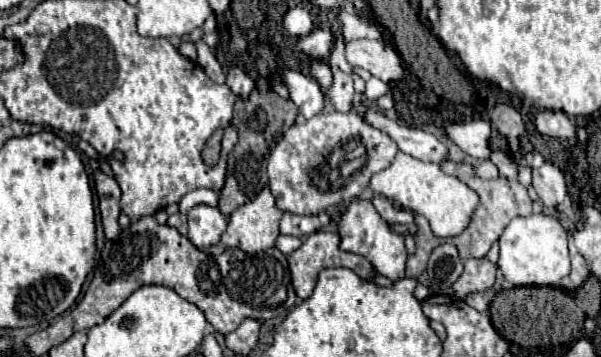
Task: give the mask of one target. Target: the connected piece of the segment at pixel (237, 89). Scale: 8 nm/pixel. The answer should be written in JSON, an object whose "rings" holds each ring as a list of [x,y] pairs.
{"rings":[[[232,67],[226,75],[226,85],[234,91],[236,97],[240,99],[248,99],[250,93],[254,91],[254,79],[250,79],[250,75],[246,71],[242,71],[240,67]]]}

